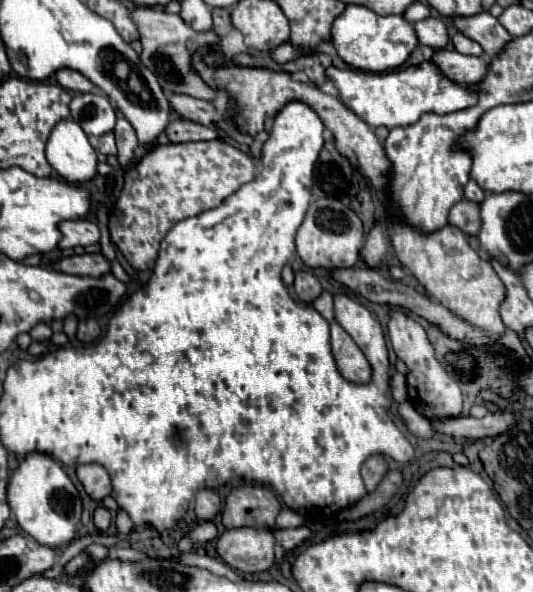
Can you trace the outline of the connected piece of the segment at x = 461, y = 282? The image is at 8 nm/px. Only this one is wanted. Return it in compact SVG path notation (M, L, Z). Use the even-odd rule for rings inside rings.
M393 224L389 228L389 236L399 262L411 270L433 298L437 298L455 316L485 330L487 334L505 334L505 324L499 316L499 306L505 300L505 286L497 278L493 266L489 266L489 262L481 262L477 250L469 246L461 230L447 224L433 234L419 234L405 224Z

